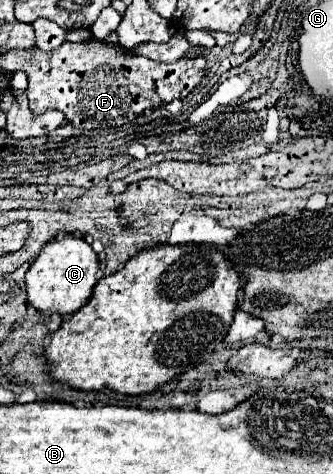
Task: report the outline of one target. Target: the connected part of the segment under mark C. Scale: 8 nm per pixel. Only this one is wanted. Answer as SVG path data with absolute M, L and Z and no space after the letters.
M65 235L59 241L51 241L41 249L39 257L31 263L25 275L27 305L35 307L45 317L51 317L53 313L63 317L73 315L91 299L93 287L97 283L97 271L99 271L97 255L85 239Z

